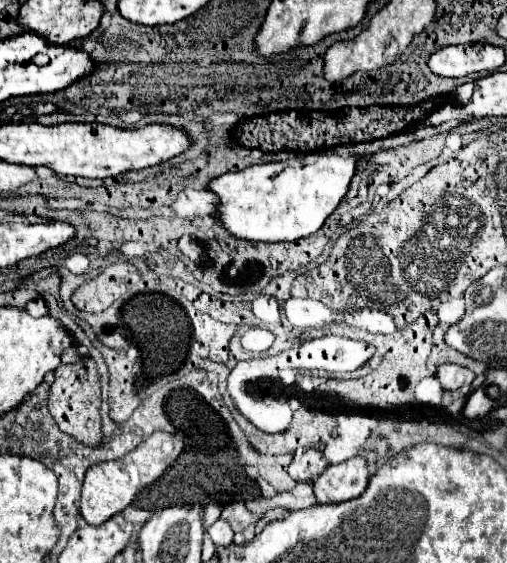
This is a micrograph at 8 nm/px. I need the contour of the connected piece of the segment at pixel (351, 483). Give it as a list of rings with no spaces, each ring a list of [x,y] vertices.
[[[362,456],[328,466],[314,480],[314,494],[320,504],[338,504],[360,496],[370,480],[368,462]]]

